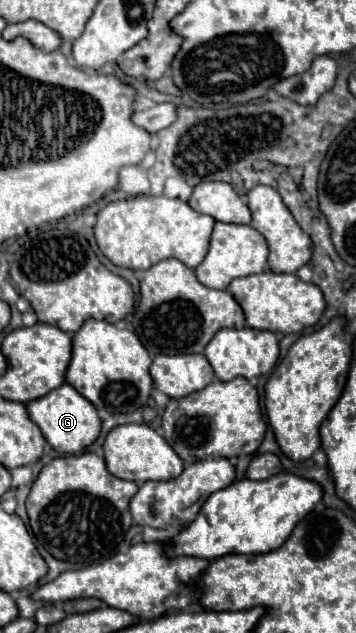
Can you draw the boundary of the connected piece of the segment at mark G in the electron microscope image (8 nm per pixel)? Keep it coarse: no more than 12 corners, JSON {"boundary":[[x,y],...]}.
{"boundary":[[71,384],[27,404],[59,454],[97,440],[97,410]]}

